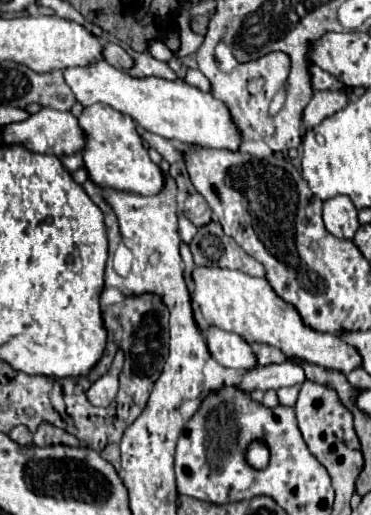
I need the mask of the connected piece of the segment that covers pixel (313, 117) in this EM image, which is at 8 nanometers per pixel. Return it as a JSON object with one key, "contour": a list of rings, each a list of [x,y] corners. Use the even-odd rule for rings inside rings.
{"contour":[[[342,89],[340,91],[316,91],[304,109],[306,129],[312,129],[328,115],[334,115],[336,111],[346,107],[346,103],[348,103],[348,93]]]}

